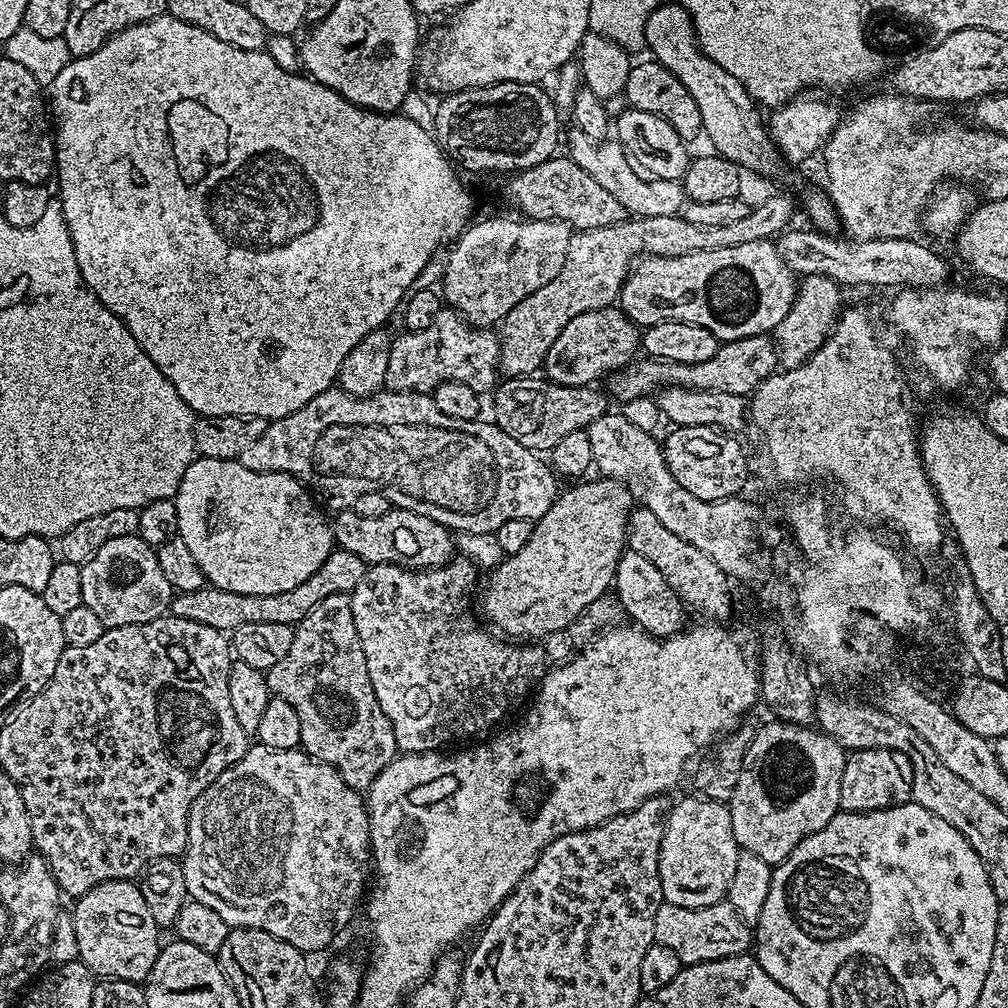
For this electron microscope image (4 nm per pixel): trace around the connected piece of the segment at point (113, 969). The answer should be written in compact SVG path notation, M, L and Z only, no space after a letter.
M111 880L94 886L76 901L76 909L70 912L74 922L74 934L78 934L78 950L80 963L88 967L89 972L100 978L110 980L128 980L132 984L147 981L152 972L154 962L162 947L162 929L154 922L150 910L146 906L146 898L142 898L139 883L132 880Z

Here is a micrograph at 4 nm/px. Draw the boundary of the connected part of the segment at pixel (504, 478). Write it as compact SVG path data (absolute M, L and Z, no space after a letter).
M339 386L330 387L322 394L318 394L318 398L314 398L310 402L306 402L306 406L294 410L294 414L284 416L281 420L271 421L266 434L262 434L262 438L255 440L248 449L242 450L239 459L240 464L246 466L246 470L290 474L295 480L299 480L305 488L315 493L325 505L328 503L332 510L351 509L355 505L358 494L377 492L385 496L393 506L414 510L414 514L422 514L434 522L444 524L453 533L473 532L474 534L486 534L487 532L495 534L498 526L502 526L502 522L510 522L510 518L526 518L535 522L542 518L542 514L546 514L546 510L550 510L550 506L558 495L558 487L556 488L558 480L551 467L545 461L543 464L540 460L543 459L537 453L531 452L526 446L522 446L522 442L514 442L514 438L510 438L510 434L503 432L495 422L488 421L487 424L484 418L459 420L442 414L442 410L438 410L438 406L432 400L431 395L422 392L381 390L360 400L356 396L346 394Z

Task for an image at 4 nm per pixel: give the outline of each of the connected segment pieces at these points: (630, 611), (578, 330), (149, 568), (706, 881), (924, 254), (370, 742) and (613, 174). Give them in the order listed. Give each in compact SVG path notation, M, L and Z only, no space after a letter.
M625 549L616 563L614 594L623 613L630 616L631 620L641 631L649 636L664 639L680 632L684 627L685 605L678 600L671 590L666 578L662 577L656 566L651 565L642 554L632 549Z
M619 307L599 308L578 314L566 322L562 334L554 338L554 346L546 354L542 372L554 384L583 388L595 385L596 379L633 363L642 344L641 329Z
M138 535L110 538L82 565L82 598L87 608L94 610L104 625L110 628L154 622L172 607L173 590L166 574L158 567L156 549Z
M693 794L671 805L660 843L660 881L663 903L701 908L721 903L742 851L734 838L732 814L727 803Z
M785 230L778 237L780 255L784 257L792 271L805 276L826 276L829 281L840 284L877 284L880 288L899 289L901 286L907 288L938 288L949 283L948 264L932 248L919 244L919 239L909 238L906 240L834 240L833 235L825 234L815 230L808 232L792 232Z
M330 594L330 598L318 602L318 606L295 625L290 651L273 668L267 669L266 675L273 696L290 702L298 714L298 722L302 722L300 748L320 763L344 773L344 780L352 788L367 790L384 767L396 759L394 730L386 714L382 714L382 706L378 706L374 686L370 686L366 654L362 654L362 642L358 642L358 630L354 626L351 595Z
M573 127L570 134L566 136L566 148L570 153L570 158L594 182L599 182L603 188L610 190L618 202L622 202L625 213L633 217L642 216L674 216L683 213L686 207L686 197L684 195L683 183L679 180L657 180L649 178L638 171L636 164L629 159L629 155L624 151L623 146L616 138L605 138L599 142L586 138L582 130Z

